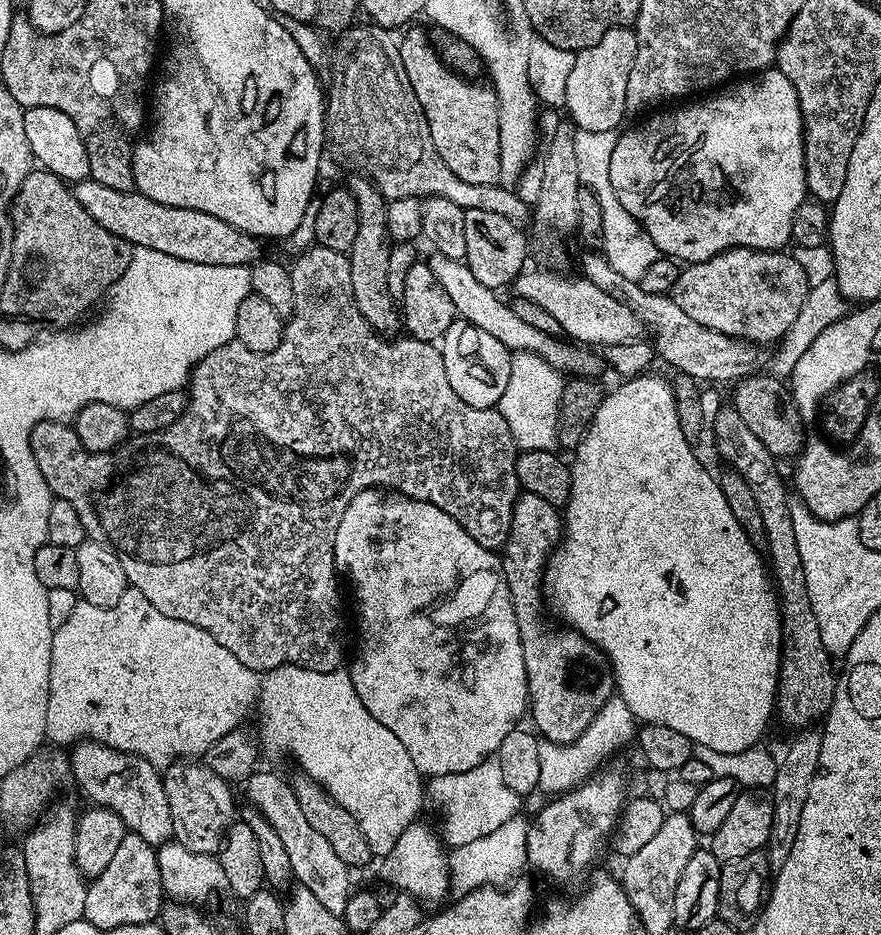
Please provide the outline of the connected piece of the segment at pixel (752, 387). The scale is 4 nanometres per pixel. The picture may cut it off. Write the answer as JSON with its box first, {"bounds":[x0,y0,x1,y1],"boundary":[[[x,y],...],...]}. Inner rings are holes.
{"bounds":[735,374,806,458],"boundary":[[[774,374],[768,376],[748,376],[735,385],[735,410],[750,426],[750,434],[758,434],[758,438],[770,450],[770,454],[777,458],[795,457],[804,446],[806,425],[798,414],[798,406],[792,400],[789,385]],[[741,383],[741,384],[740,384]],[[740,384],[740,385],[739,385]]]}

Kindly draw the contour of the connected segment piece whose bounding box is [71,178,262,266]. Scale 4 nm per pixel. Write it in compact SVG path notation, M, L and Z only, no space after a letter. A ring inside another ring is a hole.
M91 178L75 181L71 185L74 198L82 204L82 210L98 222L110 234L118 234L133 248L158 250L158 254L170 254L182 262L198 262L202 266L251 266L261 259L261 237L251 236L226 222L214 218L214 214L202 214L202 210L190 210L182 206L162 206L138 191L110 190L102 182Z

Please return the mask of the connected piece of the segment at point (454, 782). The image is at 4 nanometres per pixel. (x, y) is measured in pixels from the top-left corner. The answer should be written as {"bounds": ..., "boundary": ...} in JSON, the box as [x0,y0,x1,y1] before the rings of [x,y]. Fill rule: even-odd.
{"bounds":[426,758,522,848],"boundary":[[[494,758],[478,762],[471,770],[462,770],[456,774],[434,776],[427,781],[426,792],[436,804],[444,807],[444,828],[442,839],[445,845],[457,848],[470,842],[478,842],[485,834],[498,830],[502,822],[510,822],[510,818],[521,815],[522,797],[514,794],[506,781],[502,779],[502,770]]]}

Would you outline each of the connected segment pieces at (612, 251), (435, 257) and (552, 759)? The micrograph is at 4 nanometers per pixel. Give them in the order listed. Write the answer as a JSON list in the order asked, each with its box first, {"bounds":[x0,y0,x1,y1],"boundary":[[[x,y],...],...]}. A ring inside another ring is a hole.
[{"bounds":[574,130,662,281],"boundary":[[[577,130],[574,134],[574,151],[577,153],[578,178],[581,185],[589,188],[598,198],[598,206],[602,212],[608,212],[608,216],[602,216],[602,234],[604,242],[602,255],[608,260],[609,265],[630,279],[635,276],[638,281],[642,278],[640,272],[632,272],[632,260],[636,264],[644,264],[648,269],[654,262],[662,259],[662,253],[658,246],[654,246],[654,238],[644,232],[644,227],[624,208],[616,208],[618,194],[614,194],[614,186],[610,183],[610,154],[614,154],[616,145],[616,132],[610,130]],[[640,256],[652,256],[652,260],[640,260]]]},{"bounds":[426,251,601,378],"boundary":[[[433,251],[431,255],[432,257],[427,257],[426,262],[430,270],[434,270],[434,278],[442,282],[442,290],[446,290],[450,302],[454,302],[454,310],[459,319],[478,326],[478,330],[486,330],[486,334],[498,338],[498,342],[502,342],[502,346],[506,346],[511,353],[525,352],[538,354],[538,358],[546,358],[550,366],[554,366],[560,373],[567,374],[569,377],[596,378],[601,375],[599,373],[601,361],[598,356],[596,361],[596,356],[592,353],[595,351],[591,347],[581,346],[567,338],[542,333],[537,327],[529,326],[523,318],[518,318],[518,314],[514,314],[511,303],[503,304],[496,297],[499,296],[497,289],[482,286],[482,282],[478,282],[478,278],[470,274],[468,265],[463,260],[451,260],[438,251]]]},{"bounds":[538,694,638,794],"boundary":[[[613,694],[610,699],[594,714],[594,720],[574,738],[574,742],[569,744],[549,744],[541,743],[538,773],[538,789],[541,793],[559,794],[568,792],[571,788],[577,788],[579,784],[586,780],[593,779],[594,773],[601,767],[607,756],[612,756],[616,751],[629,747],[626,742],[628,730],[638,730],[638,721],[626,706],[626,702],[619,694]],[[597,767],[597,768],[596,768]],[[596,768],[596,769],[595,769]],[[594,771],[594,772],[592,772]]]}]

